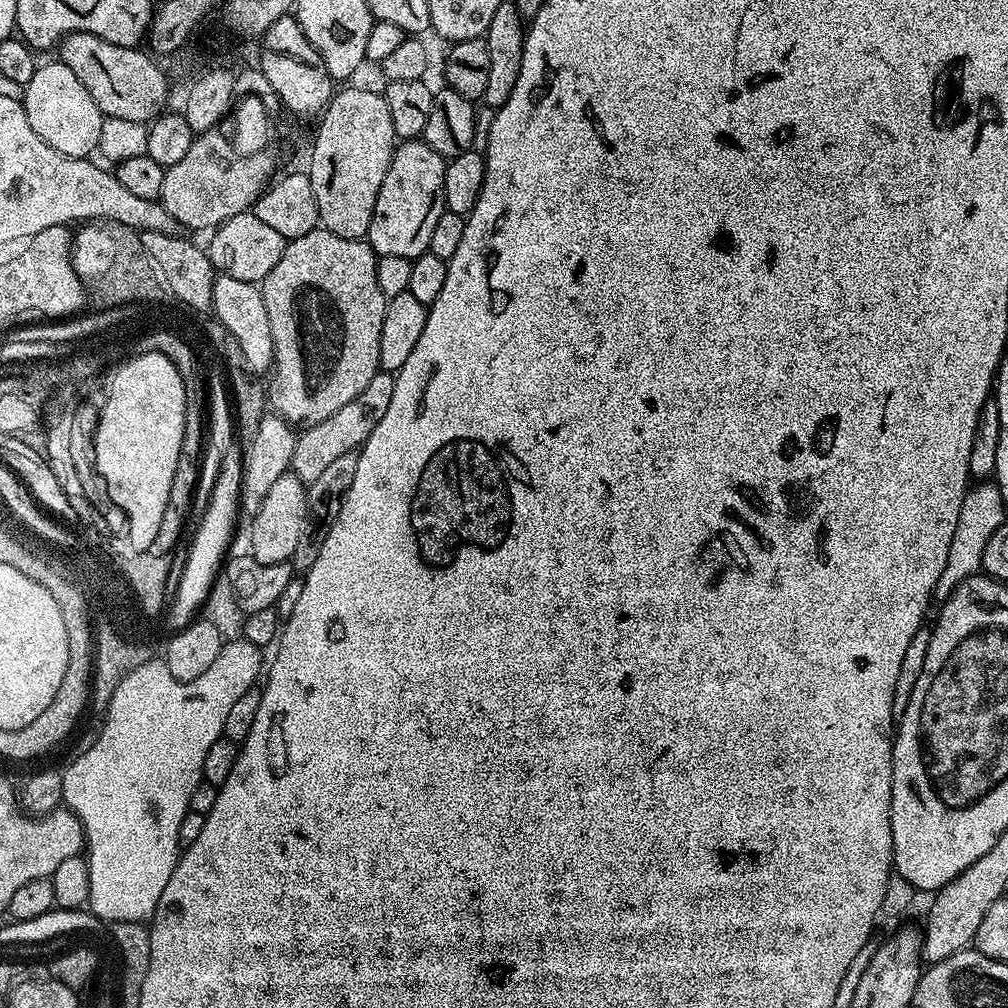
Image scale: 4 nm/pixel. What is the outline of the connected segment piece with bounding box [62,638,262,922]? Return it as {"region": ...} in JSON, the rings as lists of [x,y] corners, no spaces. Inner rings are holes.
{"region":[[[243,638],[232,640],[221,647],[218,658],[214,658],[206,671],[199,678],[194,678],[190,682],[176,680],[174,674],[170,674],[168,665],[165,663],[150,663],[145,669],[135,669],[114,690],[114,694],[108,703],[108,710],[103,717],[104,725],[100,728],[100,733],[96,736],[96,741],[69,766],[63,769],[62,779],[64,781],[63,803],[69,812],[76,813],[80,825],[84,828],[84,843],[86,845],[86,859],[90,870],[90,898],[87,907],[93,916],[101,921],[107,922],[148,922],[151,921],[154,910],[158,906],[158,898],[162,898],[162,890],[166,890],[166,882],[170,882],[170,874],[174,874],[176,862],[180,858],[182,845],[180,843],[180,827],[182,818],[190,811],[190,794],[194,794],[196,787],[204,779],[202,762],[206,762],[206,753],[210,751],[210,746],[218,742],[224,735],[223,726],[226,717],[229,716],[230,706],[250,690],[257,683],[256,675],[260,672],[261,649],[255,648],[250,641]]]}

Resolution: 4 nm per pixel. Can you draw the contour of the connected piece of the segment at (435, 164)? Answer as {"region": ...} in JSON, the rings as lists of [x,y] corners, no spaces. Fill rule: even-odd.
{"region":[[[423,139],[405,140],[397,143],[392,161],[386,170],[386,178],[382,178],[382,190],[378,190],[378,202],[374,202],[374,214],[370,218],[367,241],[377,256],[395,254],[397,258],[413,261],[428,251],[430,233],[438,218],[445,212],[444,206],[444,165],[445,157],[439,156]]]}

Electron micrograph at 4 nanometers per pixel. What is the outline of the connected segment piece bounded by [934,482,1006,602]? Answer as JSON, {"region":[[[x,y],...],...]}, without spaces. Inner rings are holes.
{"region":[[[976,482],[969,487],[958,514],[958,526],[954,526],[954,539],[950,542],[950,558],[946,558],[946,570],[942,570],[942,578],[938,578],[934,593],[937,601],[943,602],[966,578],[977,575],[983,569],[982,554],[986,542],[990,542],[990,534],[998,530],[1006,522],[1004,516],[1006,502],[1002,494],[992,482]]]}

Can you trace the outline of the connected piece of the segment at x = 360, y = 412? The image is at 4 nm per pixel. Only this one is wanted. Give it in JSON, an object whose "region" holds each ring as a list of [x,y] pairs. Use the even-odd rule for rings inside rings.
{"region":[[[378,371],[370,383],[362,389],[362,394],[350,398],[346,406],[340,407],[330,418],[322,418],[322,422],[309,424],[296,437],[294,454],[292,455],[291,475],[297,476],[307,486],[314,482],[341,454],[356,452],[374,434],[374,426],[382,422],[390,397],[394,394],[395,375],[391,372]]]}

